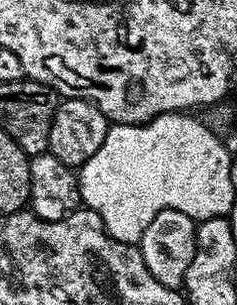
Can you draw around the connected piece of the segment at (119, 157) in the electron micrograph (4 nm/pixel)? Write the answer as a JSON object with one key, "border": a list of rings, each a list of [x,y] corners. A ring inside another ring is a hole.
{"border":[[[166,112],[162,116],[154,117],[153,120],[147,120],[145,124],[112,124],[102,142],[102,146],[98,146],[98,151],[94,153],[94,158],[87,160],[78,169],[80,198],[83,207],[89,208],[94,214],[98,214],[98,218],[102,218],[102,226],[115,240],[123,244],[139,245],[142,234],[146,231],[146,226],[150,226],[151,220],[158,213],[166,210],[164,204],[164,180],[172,180],[172,148],[184,148],[184,132],[204,132],[207,126],[208,124],[203,119],[195,120],[192,114],[185,114],[184,112]]]}

